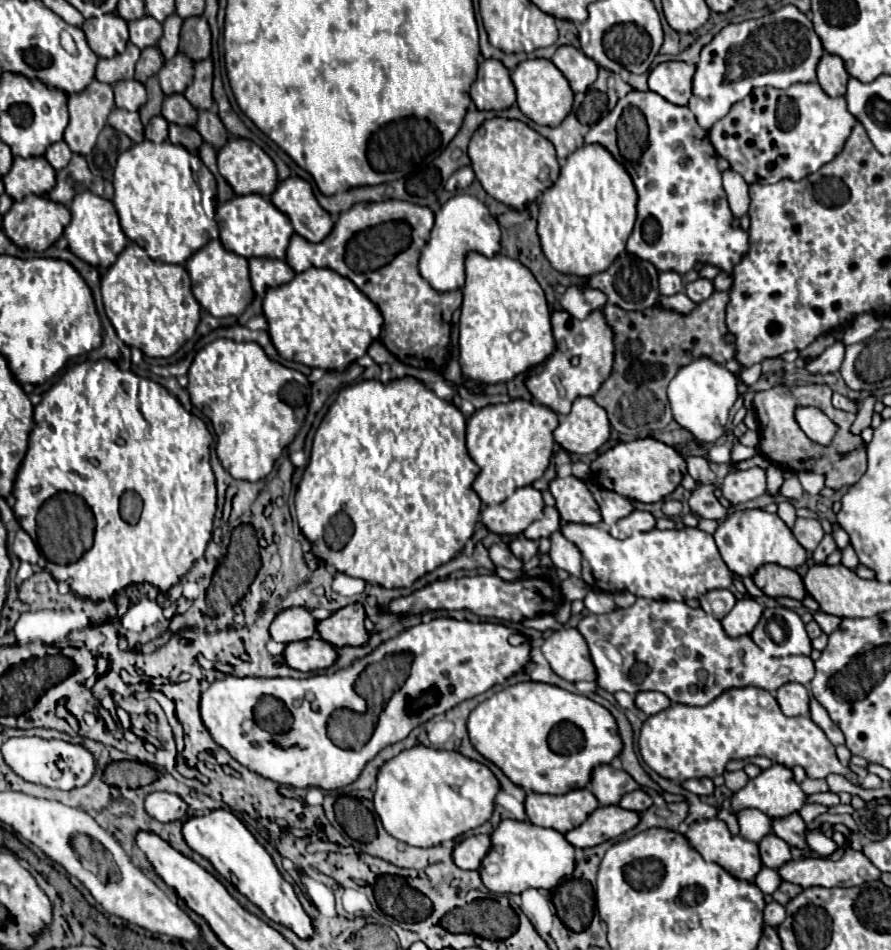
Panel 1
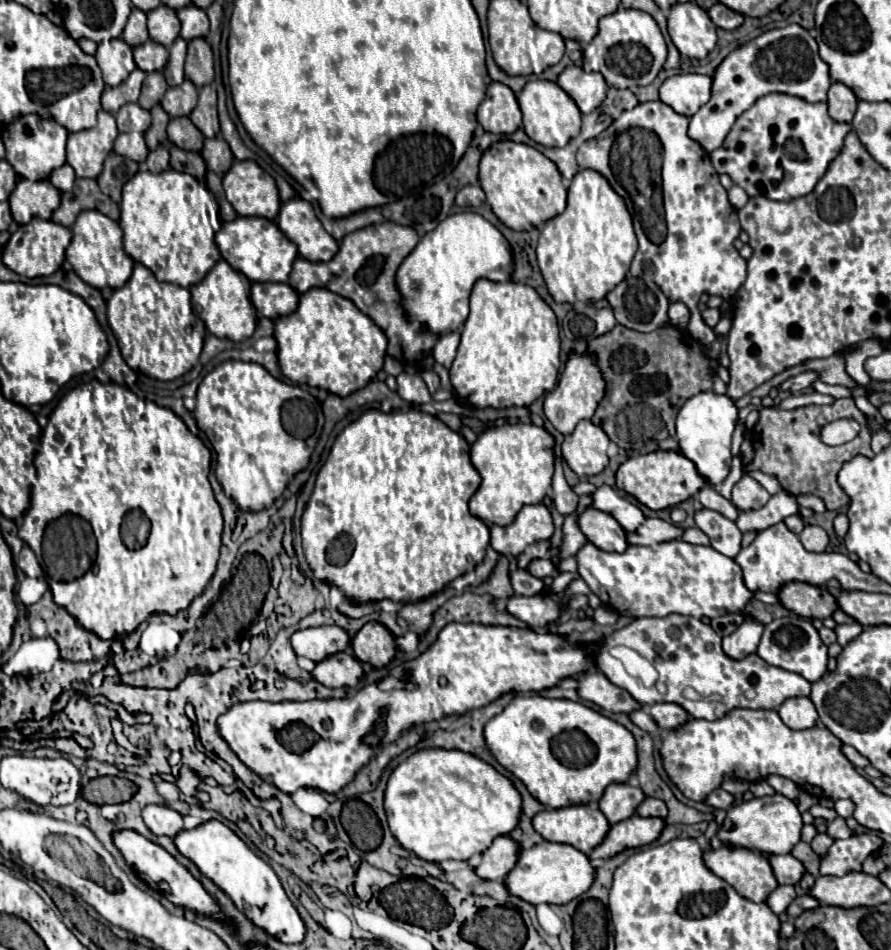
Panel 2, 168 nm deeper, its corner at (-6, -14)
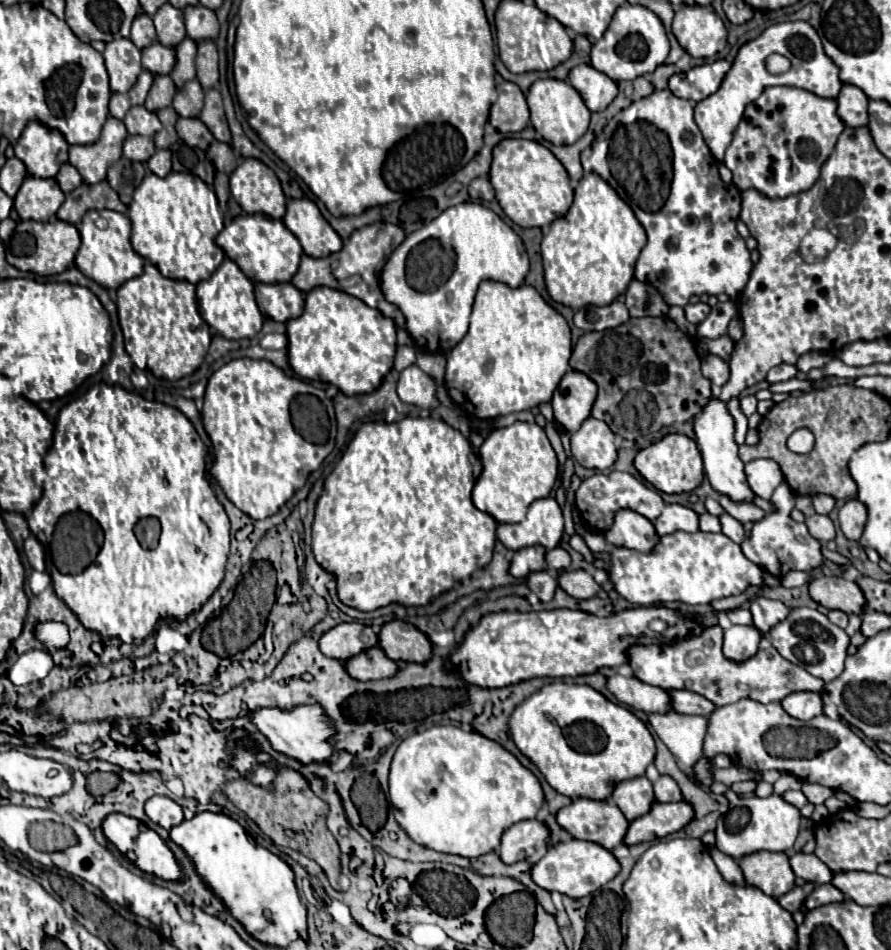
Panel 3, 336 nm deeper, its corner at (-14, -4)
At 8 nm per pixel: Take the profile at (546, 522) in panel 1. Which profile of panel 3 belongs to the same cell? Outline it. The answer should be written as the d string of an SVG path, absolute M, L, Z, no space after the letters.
M531 546L517 550L511 558L509 574L515 578L527 578L531 572L539 572L545 568L545 548L543 546Z

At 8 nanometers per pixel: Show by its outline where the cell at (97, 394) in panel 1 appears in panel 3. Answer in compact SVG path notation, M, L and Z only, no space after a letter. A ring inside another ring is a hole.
M105 382L95 384L81 398L69 402L54 425L51 448L43 455L43 496L33 506L27 522L39 542L51 540L59 516L81 510L91 514L103 528L105 542L95 562L81 574L61 574L51 570L55 594L75 612L79 622L99 632L103 638L119 638L127 644L141 644L155 632L159 620L185 620L219 588L229 554L229 518L217 502L205 478L205 444L183 418L167 404L149 402L135 392ZM139 518L159 518L163 530L155 550L139 550L135 542L135 522Z

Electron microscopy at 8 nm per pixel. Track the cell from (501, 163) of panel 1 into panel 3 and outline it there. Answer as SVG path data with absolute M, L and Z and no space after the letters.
M505 138L493 150L491 184L503 212L523 228L543 228L567 214L573 202L573 188L563 164L539 142Z

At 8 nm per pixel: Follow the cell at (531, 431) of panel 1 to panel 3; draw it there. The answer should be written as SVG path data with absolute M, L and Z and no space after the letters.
M515 422L507 428L493 430L479 448L479 456L483 470L475 482L471 500L481 512L491 514L499 524L521 522L529 504L533 500L547 498L553 490L557 456L545 436L545 430L537 424Z

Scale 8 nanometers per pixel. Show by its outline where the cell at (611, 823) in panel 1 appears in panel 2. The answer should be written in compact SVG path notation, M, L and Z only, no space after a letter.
M631 816L627 820L621 820L613 824L605 836L605 840L593 848L589 858L611 858L625 848L637 848L647 846L661 834L665 822L659 818L643 818L643 816Z

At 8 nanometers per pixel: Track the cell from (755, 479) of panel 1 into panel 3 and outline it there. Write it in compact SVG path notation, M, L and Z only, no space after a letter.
M769 458L751 460L745 464L745 474L751 490L759 496L769 500L773 490L783 482L783 474L779 470L779 464Z

